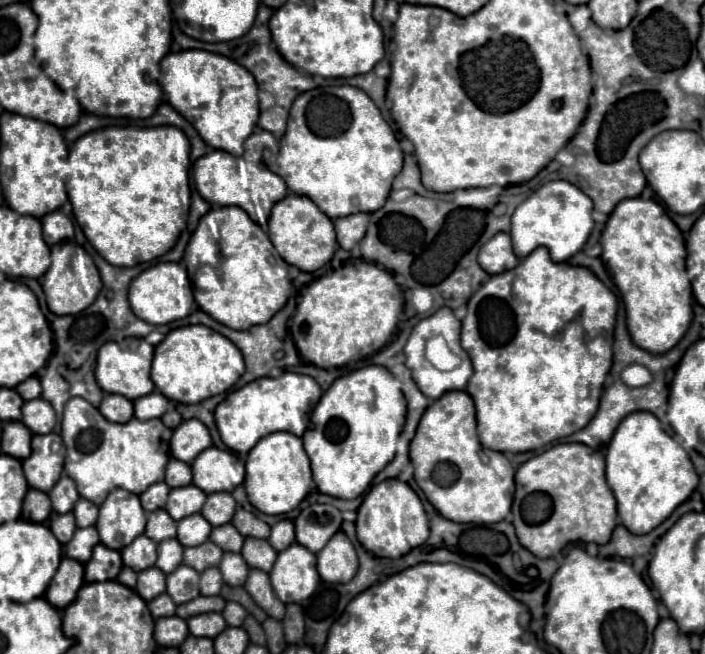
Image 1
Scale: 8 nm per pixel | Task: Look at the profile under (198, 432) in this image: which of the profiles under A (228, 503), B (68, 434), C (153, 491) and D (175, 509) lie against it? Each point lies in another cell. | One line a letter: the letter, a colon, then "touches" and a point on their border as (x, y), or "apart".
A: apart
B: touches (169, 443)
C: apart
D: apart

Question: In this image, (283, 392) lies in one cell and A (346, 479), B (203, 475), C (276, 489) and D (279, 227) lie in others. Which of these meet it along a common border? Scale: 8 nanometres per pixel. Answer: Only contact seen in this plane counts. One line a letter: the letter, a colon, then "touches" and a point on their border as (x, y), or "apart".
A: touches (311, 413)
B: touches (235, 453)
C: touches (273, 433)
D: apart

